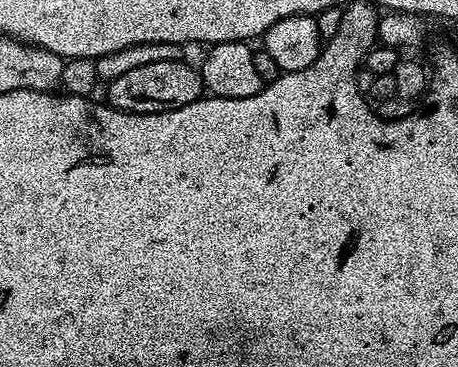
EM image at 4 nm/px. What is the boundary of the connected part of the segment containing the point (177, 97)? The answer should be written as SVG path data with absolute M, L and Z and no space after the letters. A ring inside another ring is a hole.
M184 58L155 61L151 65L139 65L139 69L131 69L120 77L108 80L109 106L116 107L130 115L150 115L160 111L179 109L183 105L191 105L202 98L205 86L201 80L200 70Z

